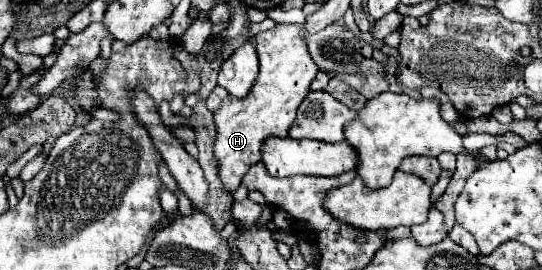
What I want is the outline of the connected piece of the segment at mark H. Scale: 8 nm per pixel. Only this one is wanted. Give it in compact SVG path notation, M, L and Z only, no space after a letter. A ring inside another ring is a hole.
M277 24L274 28L257 34L255 46L259 59L259 78L255 86L241 100L227 96L223 106L215 112L215 158L219 164L219 176L225 188L231 192L241 184L247 170L261 160L263 142L269 136L289 136L295 112L311 90L311 82L319 68L311 60L304 34L303 24Z

